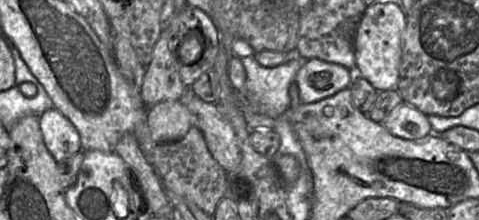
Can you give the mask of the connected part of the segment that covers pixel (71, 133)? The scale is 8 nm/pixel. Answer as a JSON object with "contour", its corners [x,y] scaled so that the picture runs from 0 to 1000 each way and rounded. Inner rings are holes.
{"contour":[[[106,491],[84,518],[81,564],[94,664],[119,736],[171,686],[163,595],[119,495]]]}

